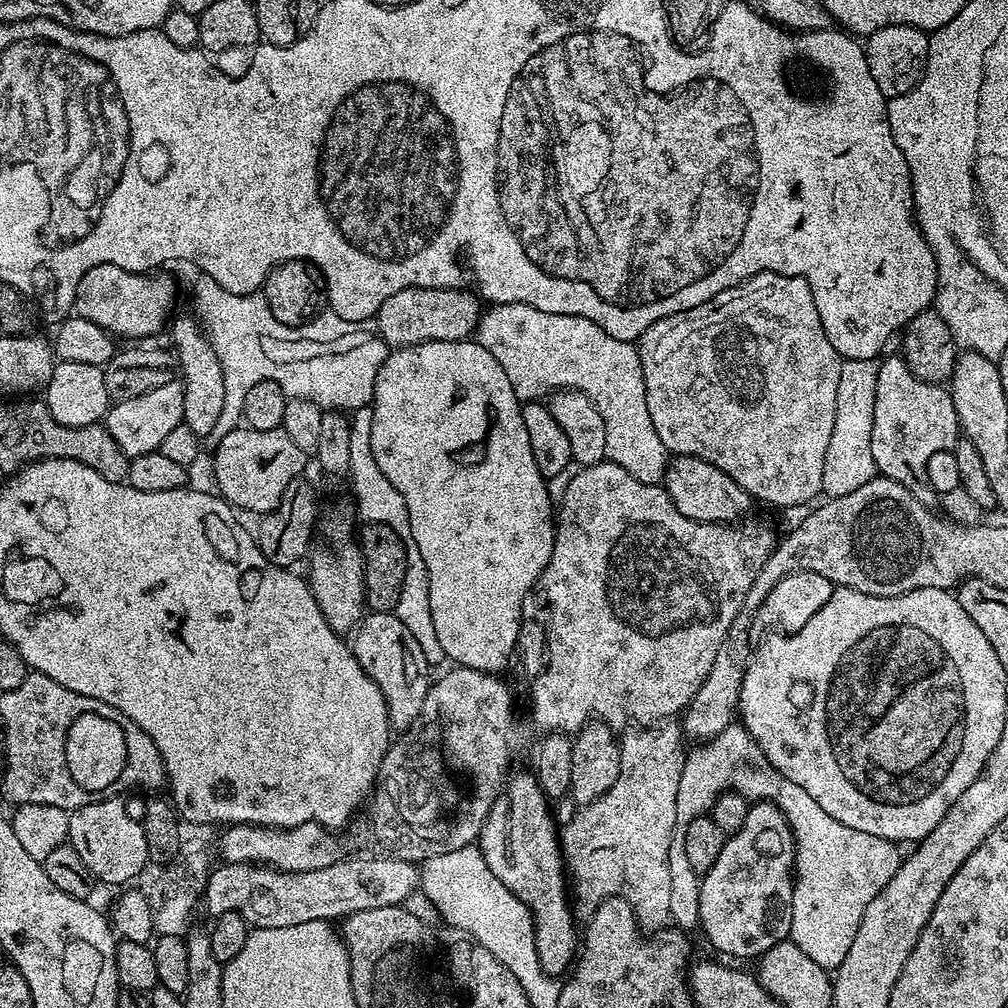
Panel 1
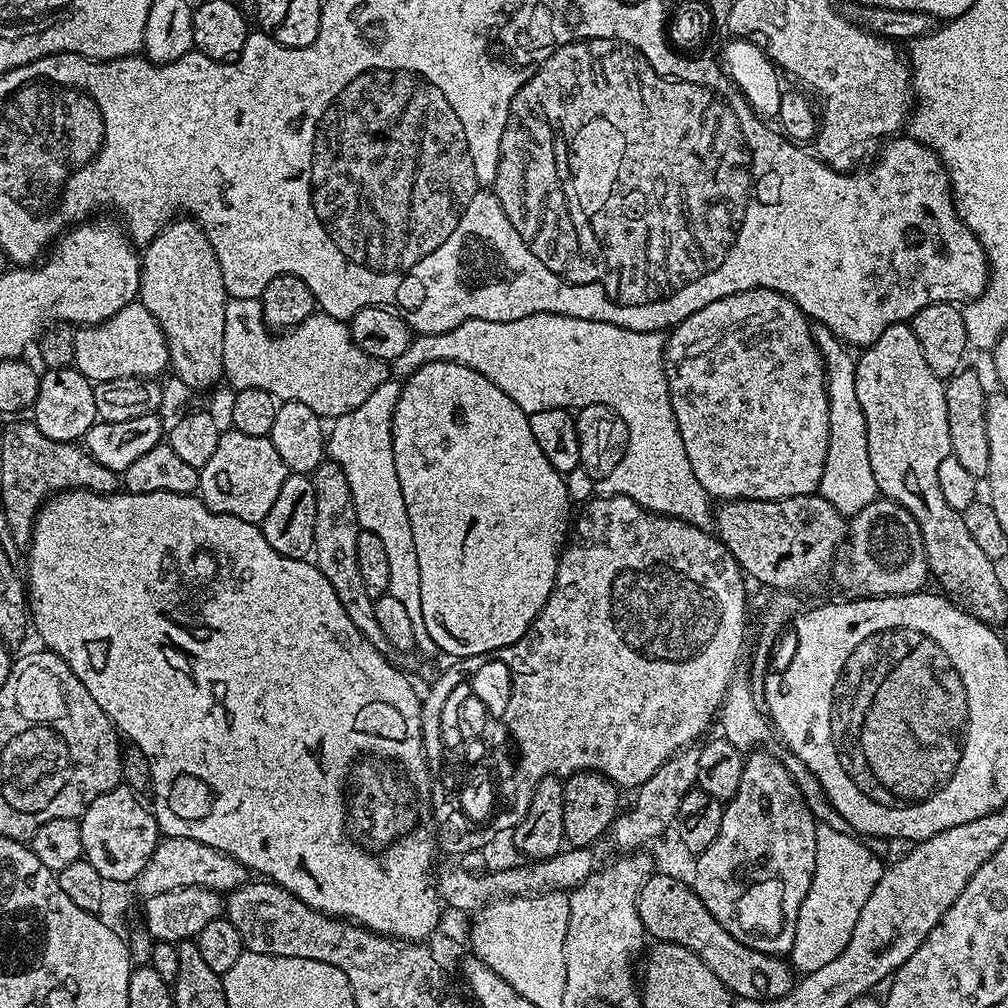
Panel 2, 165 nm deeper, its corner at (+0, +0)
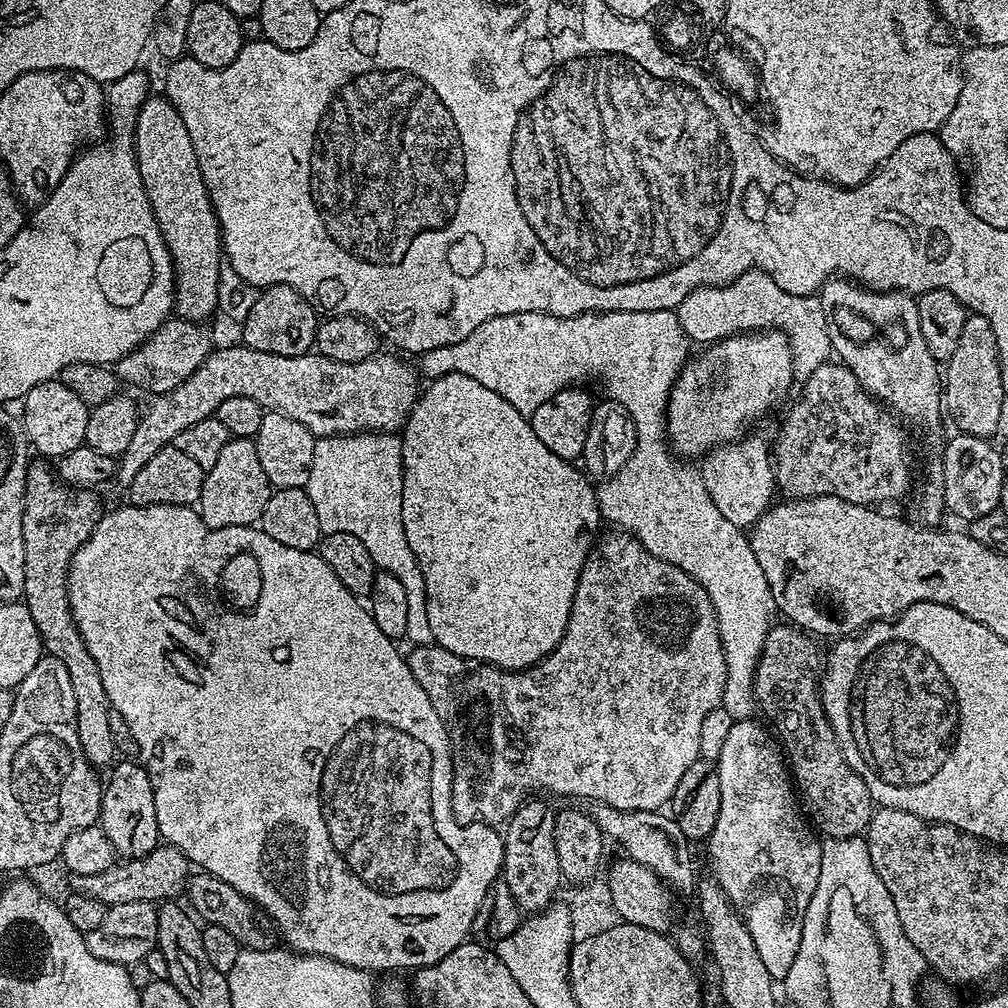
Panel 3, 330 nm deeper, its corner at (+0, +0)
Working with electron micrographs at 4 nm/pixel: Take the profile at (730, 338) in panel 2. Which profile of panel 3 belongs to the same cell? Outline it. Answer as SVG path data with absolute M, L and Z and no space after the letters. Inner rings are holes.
M749 434L743 440L736 441L735 444L724 444L721 448L715 448L703 457L702 463L699 465L700 476L706 482L706 490L710 494L710 498L714 498L714 506L718 506L722 518L734 522L734 526L745 530L751 529L758 517L768 511L778 492L774 456L770 451L769 441L767 444L762 437L756 435Z

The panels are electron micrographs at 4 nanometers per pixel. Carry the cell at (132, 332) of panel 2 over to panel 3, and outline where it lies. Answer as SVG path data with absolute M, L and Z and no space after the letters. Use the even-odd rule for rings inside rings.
M170 318L142 346L126 354L114 366L116 379L125 385L133 384L136 388L149 388L152 394L163 394L182 386L202 362L206 362L209 352L213 351L214 343L208 337L203 323L195 320Z

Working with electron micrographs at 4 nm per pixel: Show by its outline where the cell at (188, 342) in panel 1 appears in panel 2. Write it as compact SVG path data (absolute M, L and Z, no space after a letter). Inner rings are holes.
M176 218L164 225L160 229L159 234L153 240L149 240L142 252L140 261L140 294L138 303L146 306L146 310L150 310L150 314L154 314L154 318L158 322L158 326L162 326L162 334L166 338L166 346L168 347L168 362L171 371L176 371L176 376L188 388L208 388L217 379L218 381L224 374L224 327L226 326L226 306L229 302L228 292L224 289L222 282L222 266L218 266L218 254L214 254L214 246L210 246L210 242L206 238L206 234L201 230L200 225L191 218Z

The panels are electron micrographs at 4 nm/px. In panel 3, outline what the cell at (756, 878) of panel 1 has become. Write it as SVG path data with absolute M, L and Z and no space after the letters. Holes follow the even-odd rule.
M759 719L732 723L715 766L720 783L720 805L718 822L706 841L708 856L712 859L711 875L742 918L746 930L750 930L754 947L773 981L783 982L790 974L790 966L794 966L794 958L798 958L806 906L810 906L814 886L818 886L818 874L822 874L822 844L798 803L790 769L773 733Z

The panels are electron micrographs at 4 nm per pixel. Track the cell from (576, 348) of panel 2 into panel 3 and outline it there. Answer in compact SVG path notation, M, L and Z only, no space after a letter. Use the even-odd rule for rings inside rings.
M673 310L601 312L562 317L527 312L490 318L482 322L482 326L478 326L470 338L462 338L462 342L419 353L418 372L429 381L446 374L466 374L466 378L474 378L474 382L486 386L486 390L494 390L494 394L506 398L514 410L529 418L534 410L538 410L538 406L542 406L542 402L550 402L550 398L554 398L554 394L563 388L583 385L583 380L591 376L597 376L604 383L603 395L621 404L630 418L634 418L636 449L626 466L618 470L618 474L614 474L610 480L599 481L596 500L600 503L600 515L607 523L609 520L612 526L636 537L636 541L650 554L654 554L654 558L670 562L670 566L678 566L678 570L694 578L694 582L706 590L714 606L718 634L726 658L726 686L720 699L721 705L733 722L751 720L757 711L754 694L756 666L778 613L770 582L766 582L766 574L762 574L762 566L758 566L758 558L754 558L749 533L734 526L734 522L722 518L718 506L714 506L714 498L710 498L706 490L706 482L700 476L699 467L691 468L688 465L691 463L677 458L669 445L666 426L668 399L674 382L690 359L688 348L689 338Z

